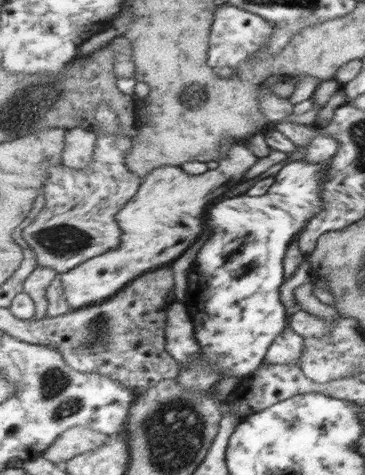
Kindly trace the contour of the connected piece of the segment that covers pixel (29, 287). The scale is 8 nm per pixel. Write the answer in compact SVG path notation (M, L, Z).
M39 266L26 281L26 292L31 294L35 303L38 306L38 314L33 318L33 321L42 320L48 317L50 308L50 299L48 291L51 284L61 275L52 267Z

